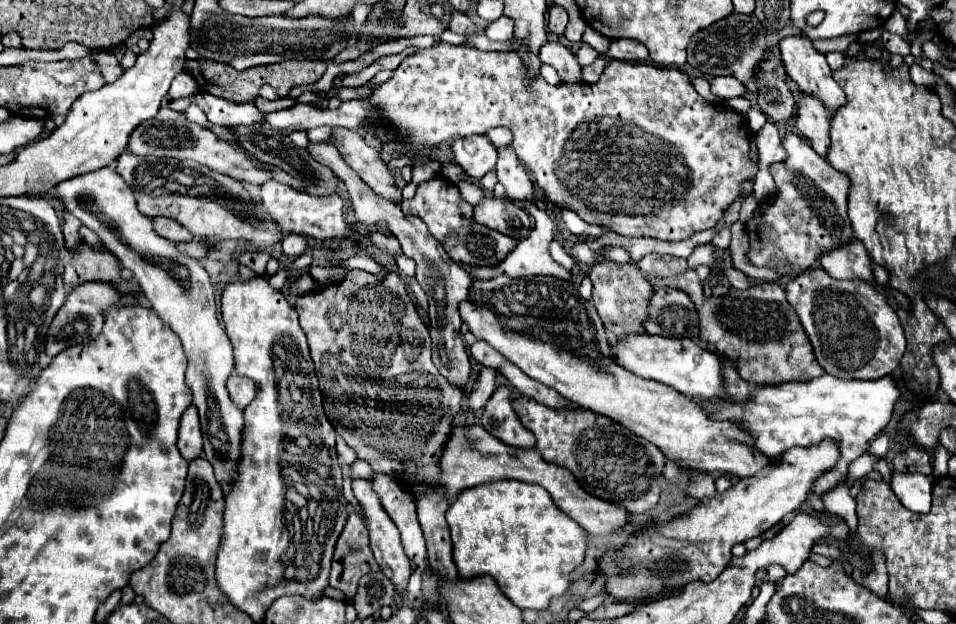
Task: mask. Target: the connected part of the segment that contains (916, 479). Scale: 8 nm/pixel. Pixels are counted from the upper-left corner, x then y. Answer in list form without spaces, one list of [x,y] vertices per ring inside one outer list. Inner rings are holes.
[[[892,471],[890,489],[906,509],[914,513],[928,513],[932,501],[932,481],[932,477],[920,473]]]

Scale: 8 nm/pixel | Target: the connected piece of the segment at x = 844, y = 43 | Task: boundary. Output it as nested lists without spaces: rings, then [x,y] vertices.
[[[844,35],[844,37],[838,37],[838,39],[820,39],[820,41],[812,41],[812,43],[816,47],[830,47],[830,49],[836,49],[836,51],[844,53],[854,39],[856,39],[854,35]]]

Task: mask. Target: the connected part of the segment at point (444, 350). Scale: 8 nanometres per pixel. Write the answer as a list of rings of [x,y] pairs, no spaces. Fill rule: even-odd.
[[[310,143],[308,153],[320,161],[322,165],[330,167],[338,179],[344,181],[348,195],[352,199],[352,207],[356,213],[356,221],[364,225],[376,225],[378,221],[386,221],[390,227],[390,233],[400,241],[402,253],[416,263],[416,279],[426,291],[428,297],[428,315],[430,315],[430,335],[432,335],[432,361],[436,369],[446,377],[450,385],[456,385],[458,389],[466,389],[470,379],[470,357],[464,347],[464,341],[460,339],[460,315],[458,315],[458,303],[468,295],[468,289],[472,285],[470,273],[454,263],[444,247],[428,233],[428,227],[418,217],[408,217],[402,213],[400,205],[394,201],[386,201],[380,195],[376,195],[342,159],[340,151],[334,149],[332,143]]]

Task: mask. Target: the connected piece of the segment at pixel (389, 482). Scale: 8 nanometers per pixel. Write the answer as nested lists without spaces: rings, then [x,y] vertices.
[[[376,475],[372,479],[372,485],[374,485],[374,491],[378,493],[386,513],[400,529],[402,545],[404,545],[404,551],[408,553],[408,559],[416,565],[420,565],[420,563],[426,565],[426,543],[424,543],[422,531],[418,525],[412,493],[404,485],[396,483],[394,479],[390,479],[386,475]]]

